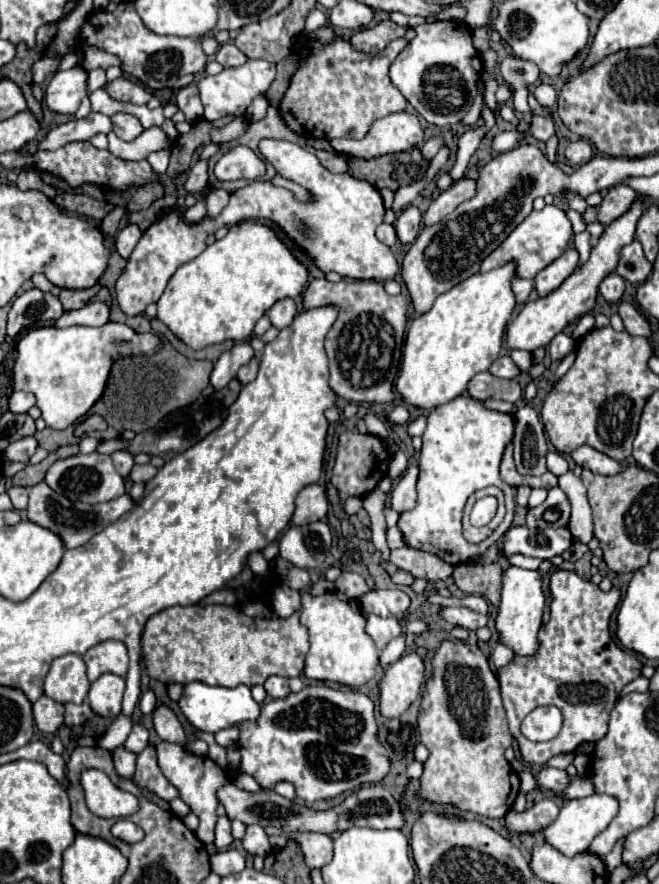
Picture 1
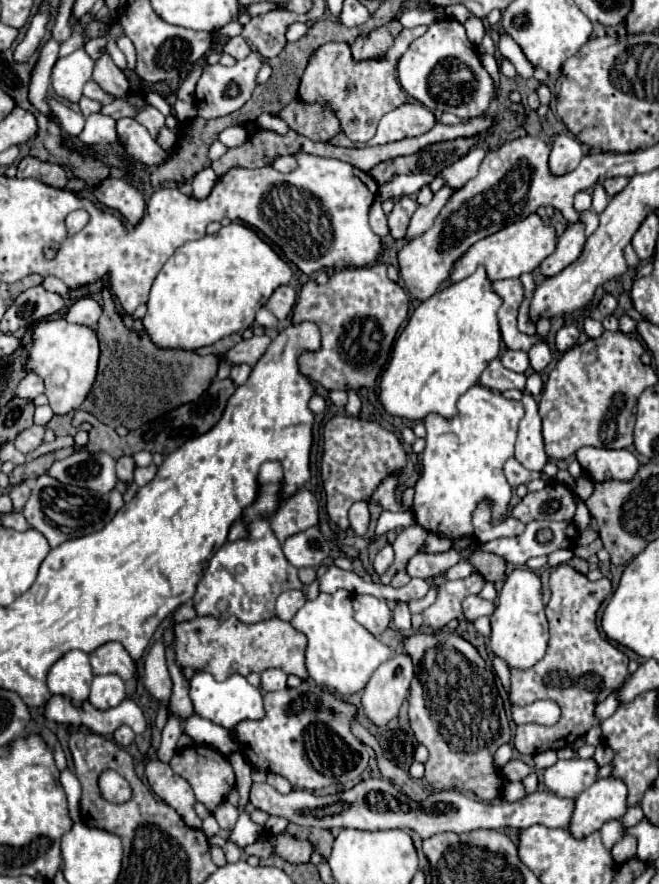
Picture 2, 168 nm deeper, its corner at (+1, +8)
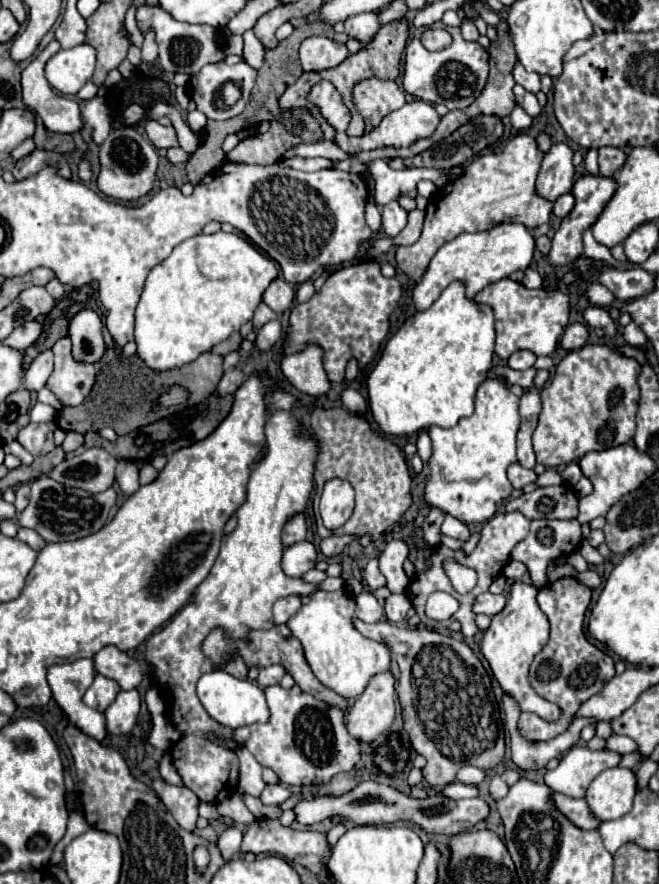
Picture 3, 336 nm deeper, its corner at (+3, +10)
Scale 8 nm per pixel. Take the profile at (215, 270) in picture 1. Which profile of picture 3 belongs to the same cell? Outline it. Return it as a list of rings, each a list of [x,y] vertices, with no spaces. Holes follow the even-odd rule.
[[[201,233],[179,243],[145,281],[135,311],[137,355],[155,371],[191,363],[253,317],[263,291],[277,275],[277,265],[237,233]]]

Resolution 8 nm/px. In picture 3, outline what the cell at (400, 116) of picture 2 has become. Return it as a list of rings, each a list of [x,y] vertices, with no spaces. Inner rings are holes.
[[[411,101],[411,103],[405,103],[401,109],[389,113],[387,117],[383,117],[381,125],[377,129],[373,129],[369,135],[361,135],[361,137],[349,137],[343,133],[343,137],[339,137],[339,147],[347,153],[357,153],[357,151],[365,151],[365,149],[377,149],[377,147],[383,147],[383,145],[411,145],[413,141],[421,139],[421,137],[429,137],[439,125],[439,115],[435,111],[435,107],[431,103],[425,103],[425,101]]]

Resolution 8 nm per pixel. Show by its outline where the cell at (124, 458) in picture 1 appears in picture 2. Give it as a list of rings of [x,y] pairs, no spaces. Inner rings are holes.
[[[119,457],[117,459],[117,479],[123,483],[133,483],[133,471],[135,471],[135,461],[133,457]]]

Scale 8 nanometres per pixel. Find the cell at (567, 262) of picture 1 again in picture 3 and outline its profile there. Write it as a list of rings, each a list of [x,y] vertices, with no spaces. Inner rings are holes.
[[[585,175],[585,177],[579,177],[579,179],[575,181],[573,191],[571,191],[573,197],[575,197],[575,207],[573,207],[573,211],[563,219],[561,227],[557,229],[557,233],[555,233],[555,237],[553,237],[553,247],[551,247],[549,255],[547,255],[547,261],[549,261],[553,267],[571,265],[571,263],[583,253],[583,239],[581,239],[581,235],[583,235],[583,231],[585,231],[587,227],[591,227],[591,225],[597,221],[601,209],[603,209],[605,203],[611,199],[611,195],[615,193],[615,187],[617,187],[615,181],[613,181],[613,179],[607,179],[607,177]]]

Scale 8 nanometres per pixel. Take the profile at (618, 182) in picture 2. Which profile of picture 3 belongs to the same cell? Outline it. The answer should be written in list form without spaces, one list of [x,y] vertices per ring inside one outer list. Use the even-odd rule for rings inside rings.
[[[601,147],[599,149],[599,173],[603,177],[613,177],[621,165],[625,163],[625,151],[617,147]]]

